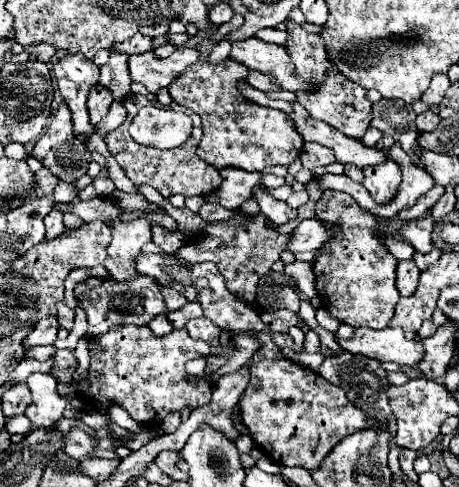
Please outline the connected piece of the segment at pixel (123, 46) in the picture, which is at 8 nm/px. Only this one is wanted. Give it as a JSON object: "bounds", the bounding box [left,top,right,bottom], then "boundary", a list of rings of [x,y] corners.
{"bounds":[112,33,152,55],"boundary":[[[136,33],[132,39],[128,41],[122,41],[122,43],[116,43],[112,47],[112,51],[118,51],[118,53],[126,53],[126,55],[132,55],[132,53],[146,53],[152,49],[152,39],[148,39],[146,35],[140,35]]]}

